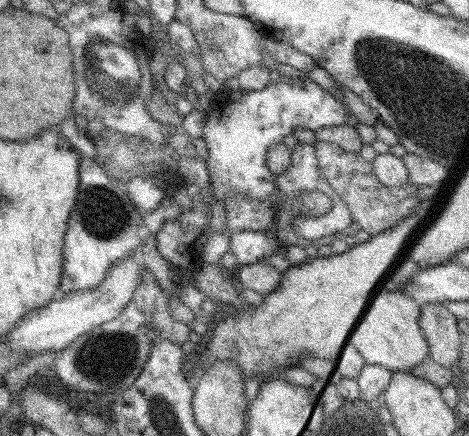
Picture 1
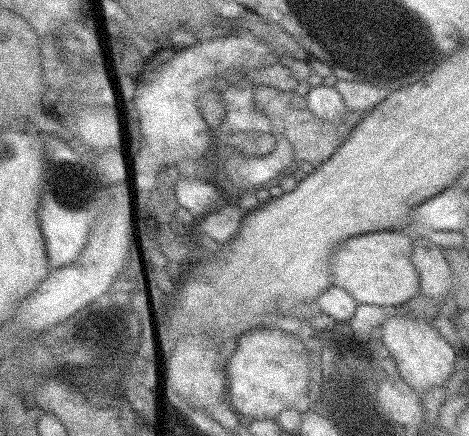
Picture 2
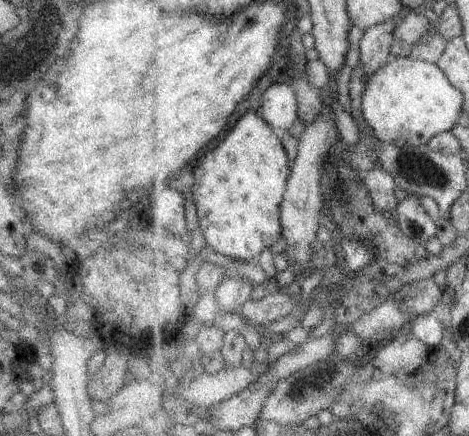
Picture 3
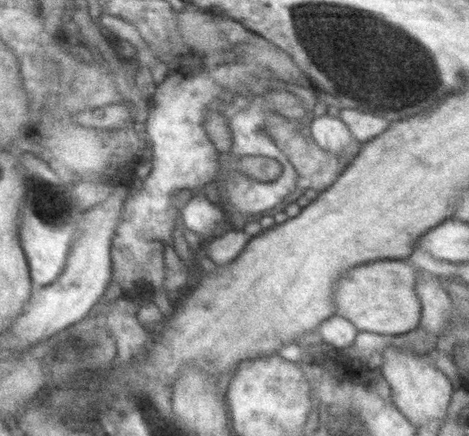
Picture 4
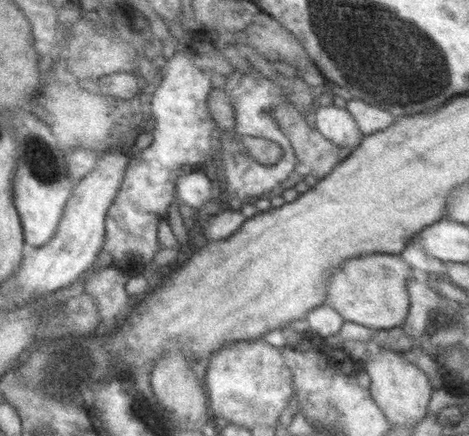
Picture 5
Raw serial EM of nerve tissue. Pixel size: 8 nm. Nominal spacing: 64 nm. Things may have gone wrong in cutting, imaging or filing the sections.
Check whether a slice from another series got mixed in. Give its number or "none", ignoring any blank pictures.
3

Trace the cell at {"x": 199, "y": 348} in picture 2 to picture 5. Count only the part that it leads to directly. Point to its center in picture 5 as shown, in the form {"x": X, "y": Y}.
{"x": 180, "y": 393}

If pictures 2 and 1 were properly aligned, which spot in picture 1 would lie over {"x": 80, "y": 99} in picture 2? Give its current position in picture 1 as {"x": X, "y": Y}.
{"x": 112, "y": 123}

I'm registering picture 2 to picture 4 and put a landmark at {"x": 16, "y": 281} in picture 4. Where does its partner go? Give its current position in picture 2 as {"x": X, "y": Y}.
{"x": 35, "y": 260}

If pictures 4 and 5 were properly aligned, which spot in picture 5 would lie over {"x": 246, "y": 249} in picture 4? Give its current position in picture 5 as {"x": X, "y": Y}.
{"x": 240, "y": 230}

